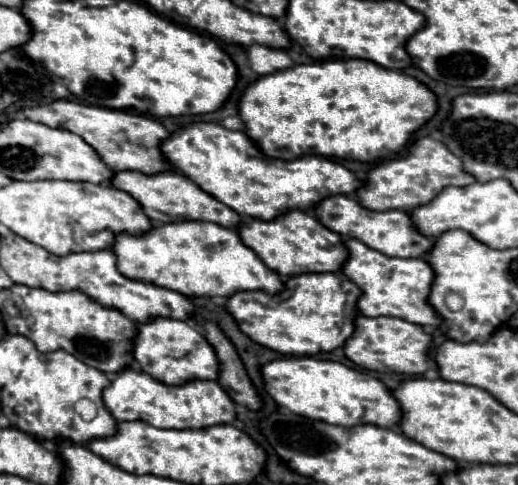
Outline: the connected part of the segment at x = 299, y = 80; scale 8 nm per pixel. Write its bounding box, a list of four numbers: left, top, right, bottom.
[239,59,439,161]

